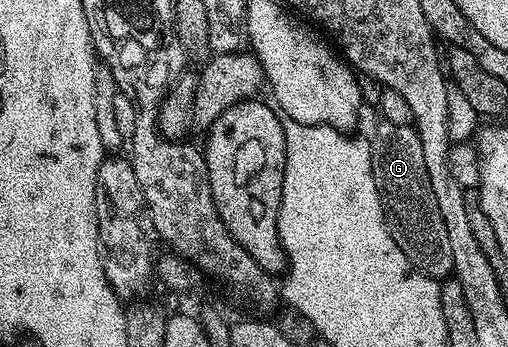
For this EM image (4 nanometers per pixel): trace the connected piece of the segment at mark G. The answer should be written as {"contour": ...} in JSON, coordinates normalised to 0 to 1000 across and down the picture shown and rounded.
{"contour":[[[748,352],[740,383],[728,392],[728,412],[732,499],[756,597],[756,625],[764,631],[764,657],[791,732],[799,732],[821,784],[860,813],[888,798],[886,686],[878,674],[878,640],[870,640],[870,617],[862,617],[862,582],[854,582],[846,513],[839,496],[839,455],[831,455],[827,383],[811,357],[783,363]]]}

